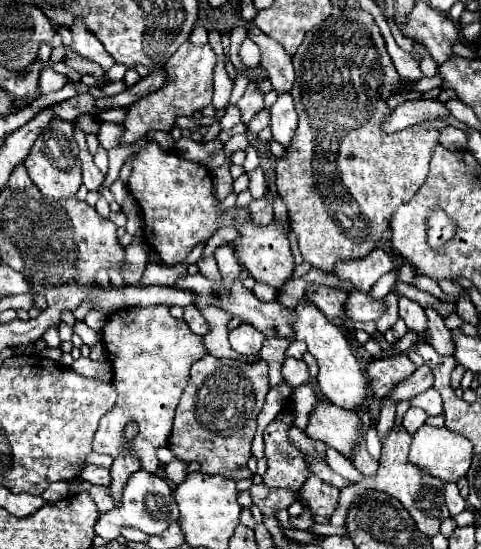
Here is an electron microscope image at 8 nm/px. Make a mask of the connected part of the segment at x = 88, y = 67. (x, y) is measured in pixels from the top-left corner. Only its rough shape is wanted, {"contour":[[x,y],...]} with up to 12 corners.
{"contour":[[78,54],[64,60],[68,66],[76,68],[82,74],[92,74],[102,82],[104,70],[94,62],[84,60]]}

